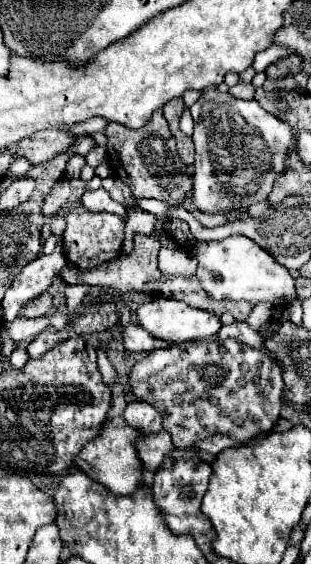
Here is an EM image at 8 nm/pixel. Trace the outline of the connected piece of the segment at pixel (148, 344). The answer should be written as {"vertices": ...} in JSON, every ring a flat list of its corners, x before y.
{"vertices":[[125,305,121,309,120,323,124,327,123,332,123,345,127,351,133,351,133,353,151,353,151,349,165,349,165,347,171,347,173,343,163,343,161,339,155,339,151,333,143,331,143,327,139,325,133,325,131,323,131,309]]}

